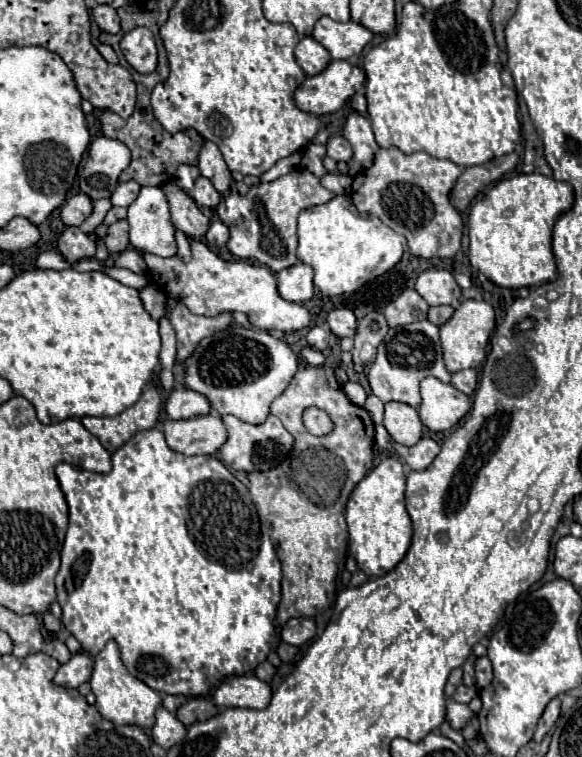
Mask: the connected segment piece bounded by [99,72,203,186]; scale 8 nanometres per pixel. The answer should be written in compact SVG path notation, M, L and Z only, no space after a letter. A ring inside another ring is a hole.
M133 72L133 78L137 82L137 108L135 108L135 112L127 120L123 120L117 114L113 114L111 110L105 110L105 112L101 112L99 122L101 122L103 134L107 138L115 138L119 142L125 142L125 146L129 146L129 150L131 150L131 164L121 172L119 182L135 180L141 186L163 186L163 184L171 182L179 164L197 164L197 154L199 154L203 138L193 128L187 128L187 130L181 130L175 134L165 132L161 128L161 124L153 118L153 110L149 106L149 94L157 82L163 82L167 78L167 72L153 72L153 74Z

